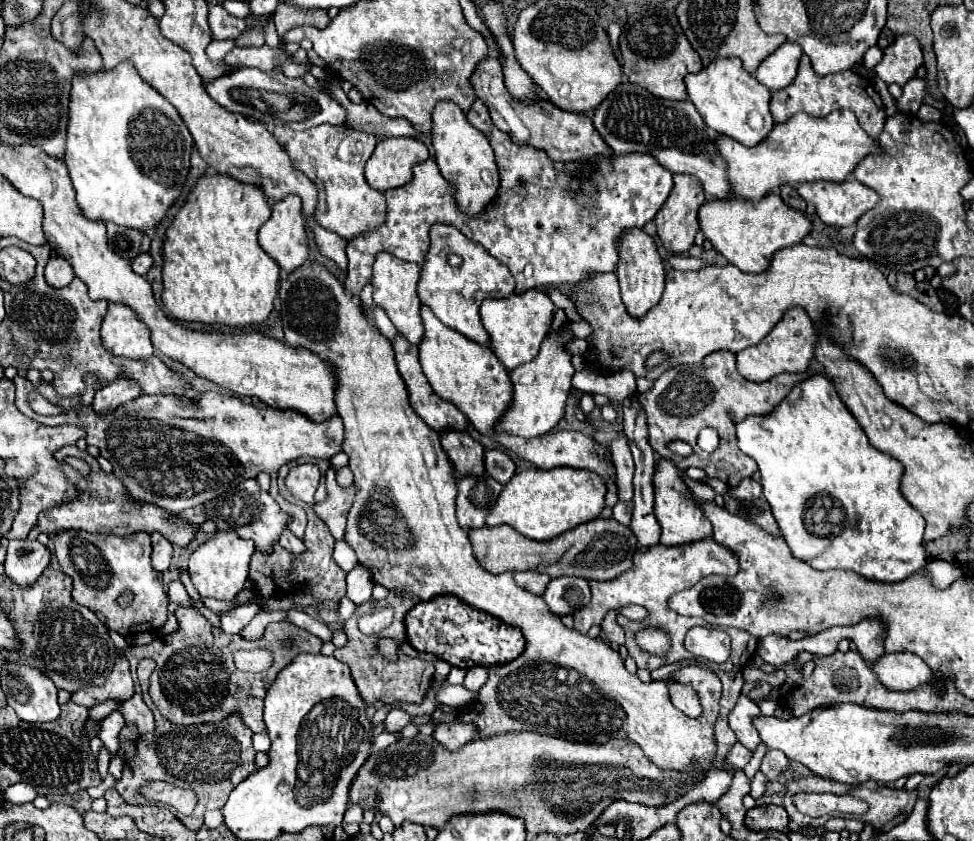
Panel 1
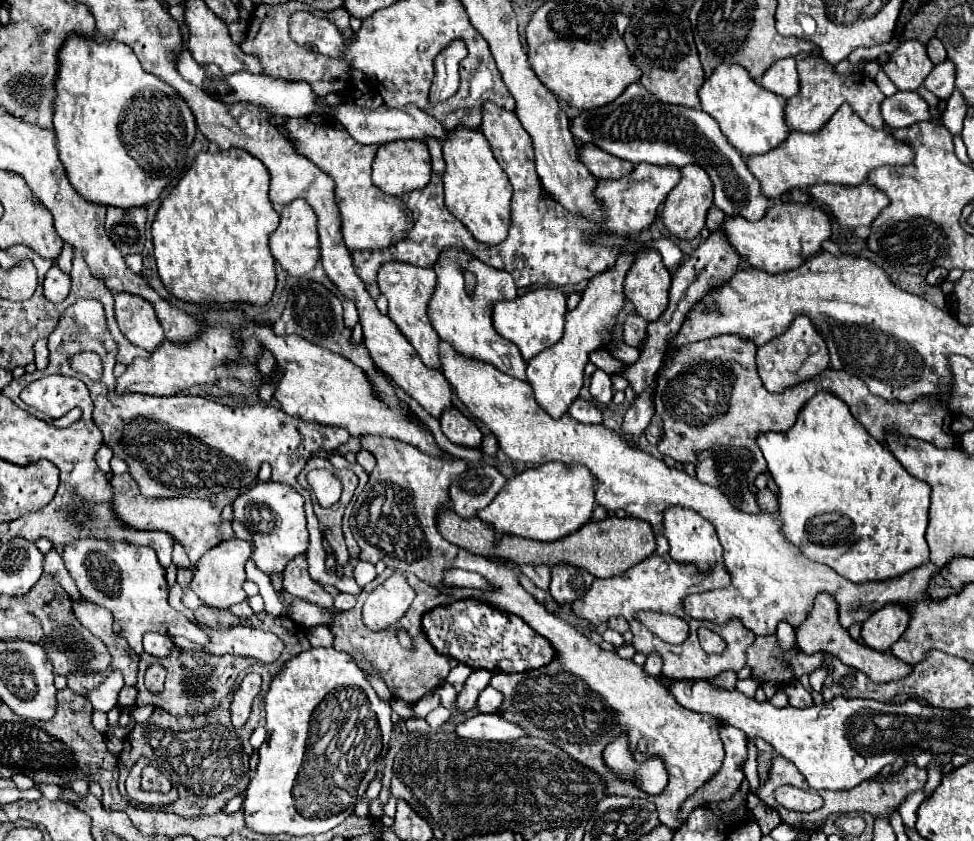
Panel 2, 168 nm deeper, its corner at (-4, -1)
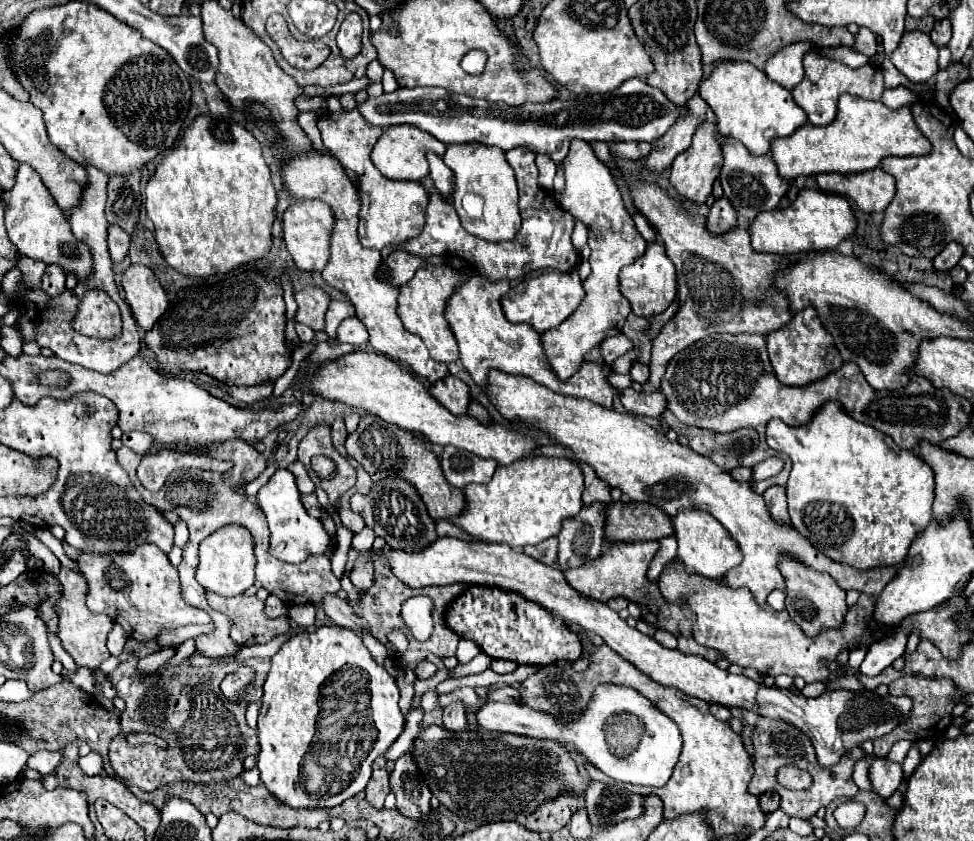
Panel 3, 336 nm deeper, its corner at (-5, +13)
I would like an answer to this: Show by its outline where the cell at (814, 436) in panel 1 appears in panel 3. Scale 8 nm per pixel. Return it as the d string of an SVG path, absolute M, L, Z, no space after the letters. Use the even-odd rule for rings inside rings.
M838 402L826 404L806 426L792 428L778 418L770 420L766 438L772 450L788 454L792 460L792 472L786 484L792 526L806 536L818 552L824 552L834 562L842 562L858 570L900 566L906 560L914 536L932 522L932 468L916 452L898 448L884 432L850 418Z

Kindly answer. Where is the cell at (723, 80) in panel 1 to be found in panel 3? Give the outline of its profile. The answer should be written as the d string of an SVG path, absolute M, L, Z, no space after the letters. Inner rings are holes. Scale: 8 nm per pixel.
M720 62L710 78L700 84L700 94L718 118L718 132L742 142L754 156L768 154L774 138L786 138L806 124L806 112L798 108L792 92L746 62Z

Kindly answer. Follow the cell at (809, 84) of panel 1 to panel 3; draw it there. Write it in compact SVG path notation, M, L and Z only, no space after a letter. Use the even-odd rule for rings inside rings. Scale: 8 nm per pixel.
M808 52L804 56L804 78L792 90L792 96L796 104L808 114L810 124L828 126L836 116L836 102L840 94L848 92L848 94L858 94L860 98L866 100L880 100L882 90L884 90L884 80L882 80L882 72L876 66L864 64L862 68L850 68L832 58L820 56L818 52Z

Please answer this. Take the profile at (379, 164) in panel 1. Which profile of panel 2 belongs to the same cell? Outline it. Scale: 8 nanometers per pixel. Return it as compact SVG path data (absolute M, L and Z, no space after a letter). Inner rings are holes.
M409 140L409 142L387 142L385 146L379 146L377 156L373 160L373 184L377 184L385 194L389 196L403 196L407 192L425 188L431 174L431 156L421 140Z

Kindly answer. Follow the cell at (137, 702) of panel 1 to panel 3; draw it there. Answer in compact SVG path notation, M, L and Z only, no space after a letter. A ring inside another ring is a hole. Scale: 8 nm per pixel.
M207 592L206 598L209 605L216 611L234 616L232 622L232 640L238 646L246 644L258 644L260 636L264 636L264 642L270 642L274 636L288 632L290 624L288 618L276 618L270 620L264 614L264 602L256 596L234 596L224 598L214 592Z

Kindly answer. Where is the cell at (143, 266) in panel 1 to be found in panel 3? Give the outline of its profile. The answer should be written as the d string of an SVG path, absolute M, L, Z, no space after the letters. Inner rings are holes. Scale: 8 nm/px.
M110 224L108 226L108 250L110 250L112 262L120 264L126 258L128 248L130 248L130 236L116 224Z

